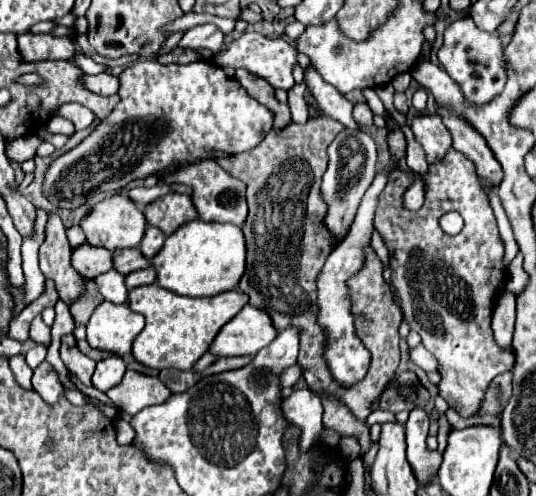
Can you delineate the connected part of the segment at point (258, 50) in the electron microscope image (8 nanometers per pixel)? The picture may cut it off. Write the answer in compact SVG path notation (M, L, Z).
M246 32L238 40L232 42L232 46L226 52L220 52L216 56L216 62L220 66L230 66L230 68L246 68L258 76L264 76L274 88L290 90L294 86L292 78L292 66L296 64L296 48L294 44L286 42L284 38L266 38L256 32Z

